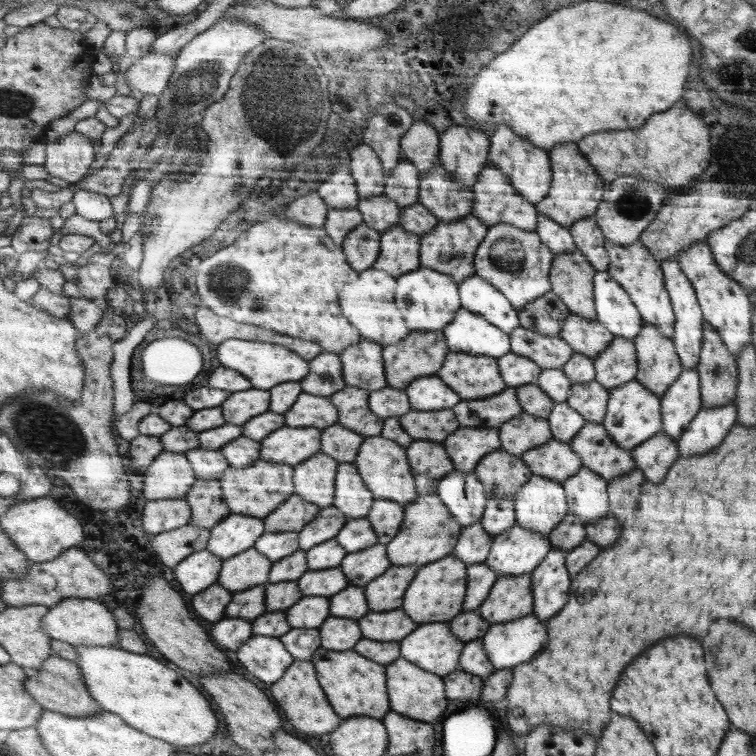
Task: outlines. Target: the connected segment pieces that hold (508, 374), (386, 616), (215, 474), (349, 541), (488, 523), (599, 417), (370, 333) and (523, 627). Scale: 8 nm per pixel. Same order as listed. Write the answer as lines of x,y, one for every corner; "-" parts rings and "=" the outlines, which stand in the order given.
510,352
504,357
497,357
500,365
501,377
509,387
526,386
526,384
537,384
541,368
530,358
518,356
=
390,610
390,612
370,612
366,618
360,618
362,630
366,630
366,638
372,640
402,640
412,630
416,630
416,622
412,622
402,610
=
194,448
188,452
189,462
196,472
197,480
212,481
222,476
222,473
229,467
228,460
224,458
221,450
204,450
=
367,517
348,520
335,539
349,553
371,548
378,543
376,532
=
496,496
487,498
485,512
479,522
492,539
516,524
513,507
513,503
505,499
498,499
=
592,379
590,382
572,384
566,404
580,412
587,422
601,423
607,411
608,399
609,390
=
374,268
358,273
356,282
350,282
342,290
342,310
346,310
346,318
354,322
360,333
368,340
381,343
383,347
396,344
409,336
410,330
405,317
396,303
397,279
386,270
=
533,613
518,621
492,625
482,642
495,670
528,664
536,654
540,654
548,644
544,626

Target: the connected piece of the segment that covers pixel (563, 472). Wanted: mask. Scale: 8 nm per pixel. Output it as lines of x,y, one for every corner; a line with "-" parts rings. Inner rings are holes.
550,439
544,446
538,446
522,454
521,458
536,476
564,483
581,469
584,462
568,442

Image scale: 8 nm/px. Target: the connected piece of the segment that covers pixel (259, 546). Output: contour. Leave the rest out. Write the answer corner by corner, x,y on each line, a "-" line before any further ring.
294,531
265,532
264,536
258,538
253,549
260,551
273,563
278,562
299,550
299,533

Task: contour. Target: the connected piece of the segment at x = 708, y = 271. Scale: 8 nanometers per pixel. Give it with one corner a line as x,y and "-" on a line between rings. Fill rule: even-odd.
705,241
694,242
676,259
696,288
697,300
704,312
706,322
718,330
725,345
737,358
737,355
753,342
754,308
746,290
736,282
736,279
730,278
721,270
713,252
710,252
709,244

